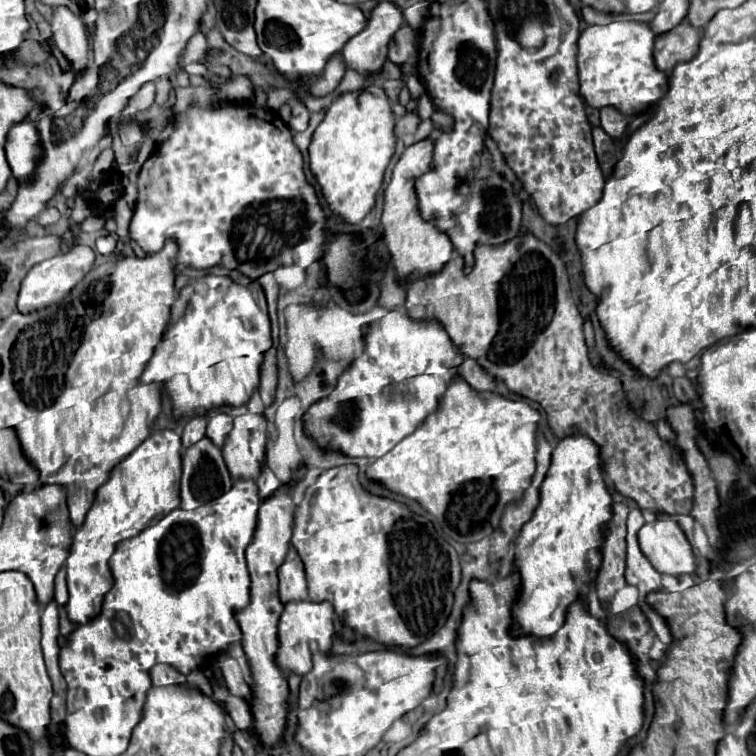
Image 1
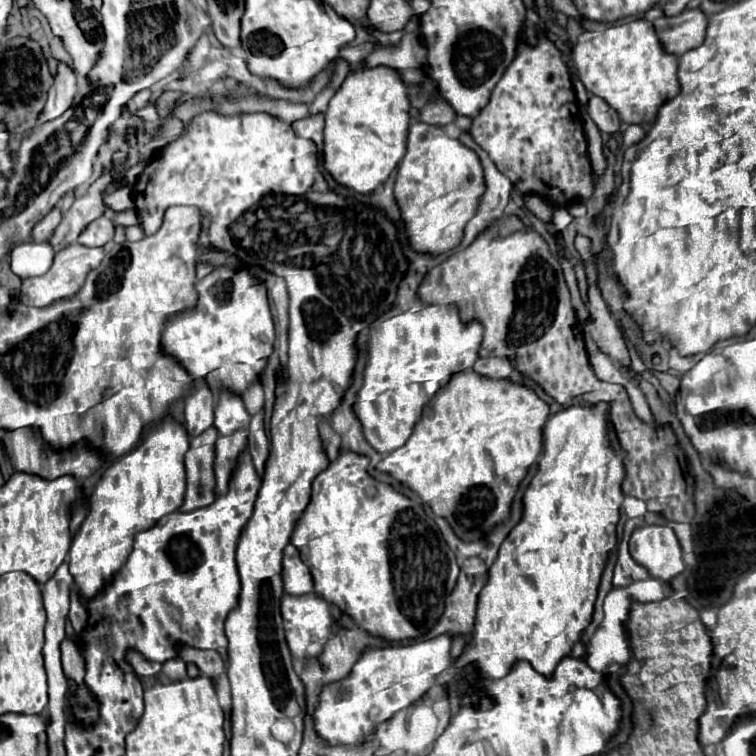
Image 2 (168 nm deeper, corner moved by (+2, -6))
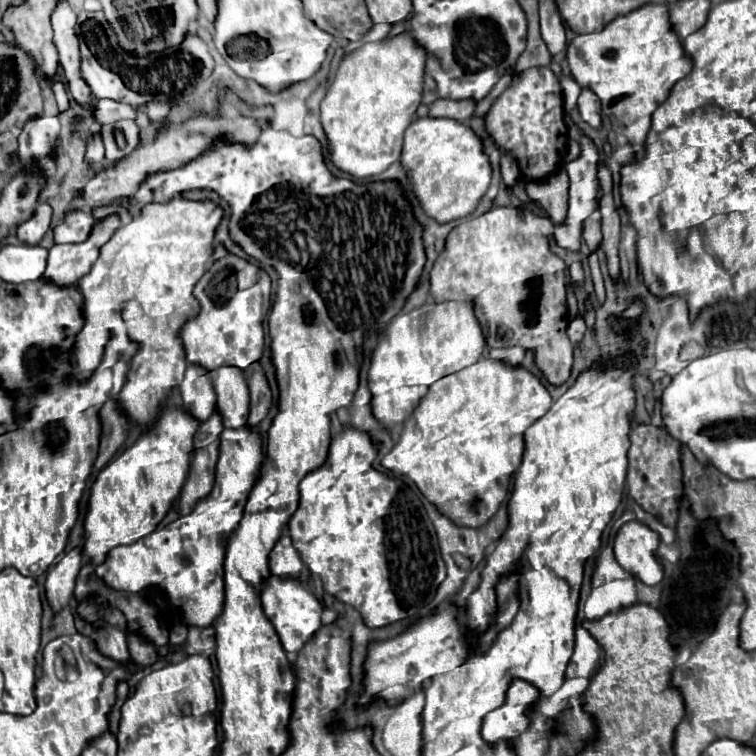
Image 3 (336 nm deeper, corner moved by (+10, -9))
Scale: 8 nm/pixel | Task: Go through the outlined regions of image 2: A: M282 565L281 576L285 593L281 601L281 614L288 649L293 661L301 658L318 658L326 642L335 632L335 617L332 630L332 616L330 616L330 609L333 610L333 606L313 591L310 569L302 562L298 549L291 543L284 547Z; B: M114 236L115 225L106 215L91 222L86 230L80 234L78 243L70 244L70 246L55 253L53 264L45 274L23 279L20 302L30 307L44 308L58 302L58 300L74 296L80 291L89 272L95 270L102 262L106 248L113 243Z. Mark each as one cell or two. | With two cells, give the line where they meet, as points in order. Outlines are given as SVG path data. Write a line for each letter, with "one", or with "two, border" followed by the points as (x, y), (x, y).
A: two, border (313, 591), (302, 595), (284, 593)
B: two, border (78, 243), (90, 247), (105, 248)

